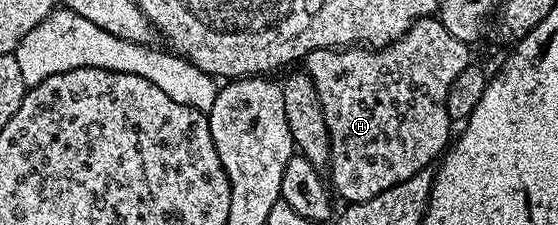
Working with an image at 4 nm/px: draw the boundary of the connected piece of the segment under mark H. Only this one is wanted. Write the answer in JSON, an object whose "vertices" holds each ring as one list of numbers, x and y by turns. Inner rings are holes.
{"vertices":[[426,17,416,19,403,37,385,47,324,47,305,56,303,67,315,81,315,89,319,89,319,101,329,130,327,175,330,175,332,190,336,194,338,191,346,204,367,201,391,189,391,185,407,181,407,177,430,166,450,146,451,120,447,113,447,97,451,85,470,66,469,51,466,44,443,29,440,18]]}

